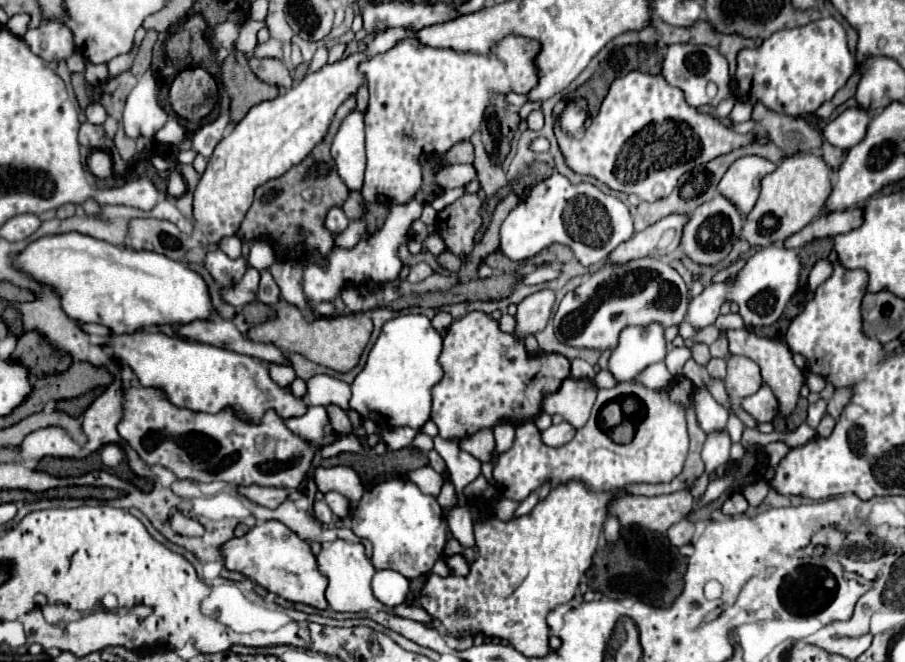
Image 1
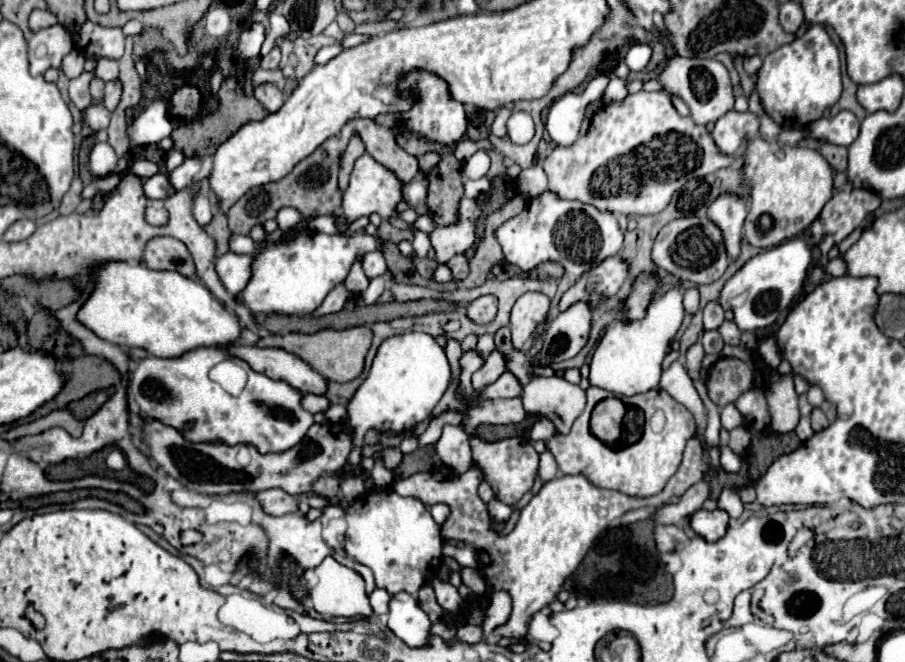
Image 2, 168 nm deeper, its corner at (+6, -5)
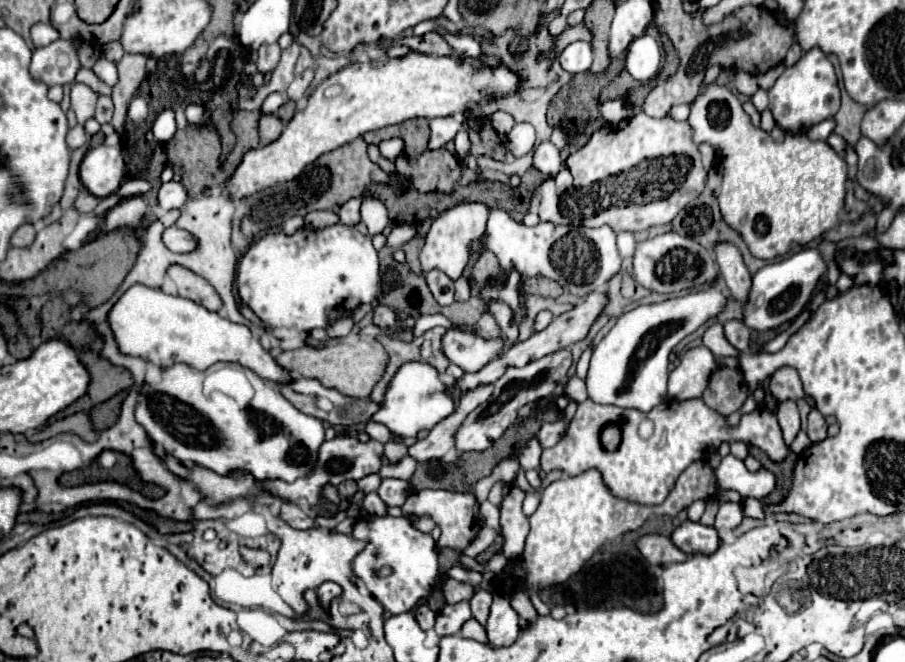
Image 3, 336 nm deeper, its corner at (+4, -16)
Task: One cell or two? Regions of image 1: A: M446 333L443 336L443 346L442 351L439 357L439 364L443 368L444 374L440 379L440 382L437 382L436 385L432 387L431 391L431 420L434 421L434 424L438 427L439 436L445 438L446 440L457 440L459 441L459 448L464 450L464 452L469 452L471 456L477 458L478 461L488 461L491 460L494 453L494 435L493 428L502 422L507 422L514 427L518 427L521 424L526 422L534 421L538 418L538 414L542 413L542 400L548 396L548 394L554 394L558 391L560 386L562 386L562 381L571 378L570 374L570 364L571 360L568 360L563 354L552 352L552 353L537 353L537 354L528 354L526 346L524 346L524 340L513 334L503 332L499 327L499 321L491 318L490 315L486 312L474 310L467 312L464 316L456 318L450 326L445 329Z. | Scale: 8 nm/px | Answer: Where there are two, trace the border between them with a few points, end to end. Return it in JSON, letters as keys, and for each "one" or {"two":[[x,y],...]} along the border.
{"A":{"two":[[492,429],[482,428],[459,441]]}}

